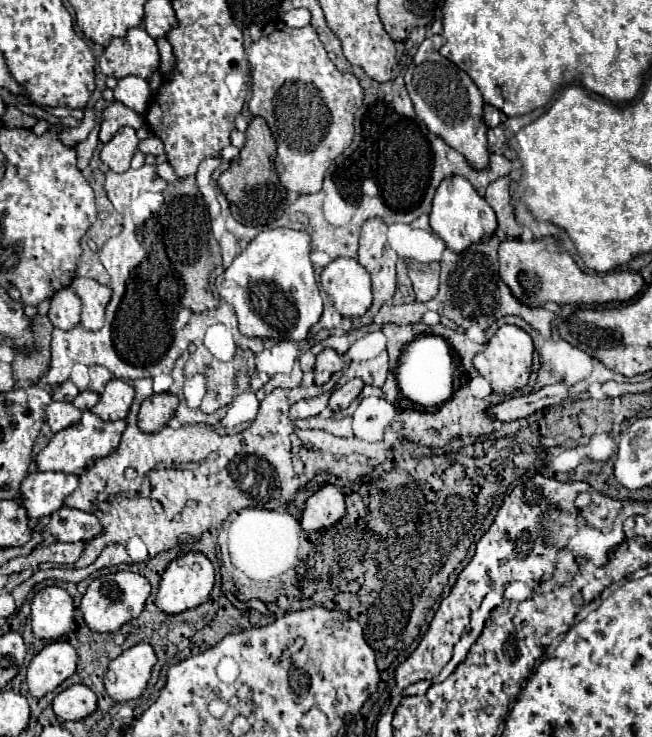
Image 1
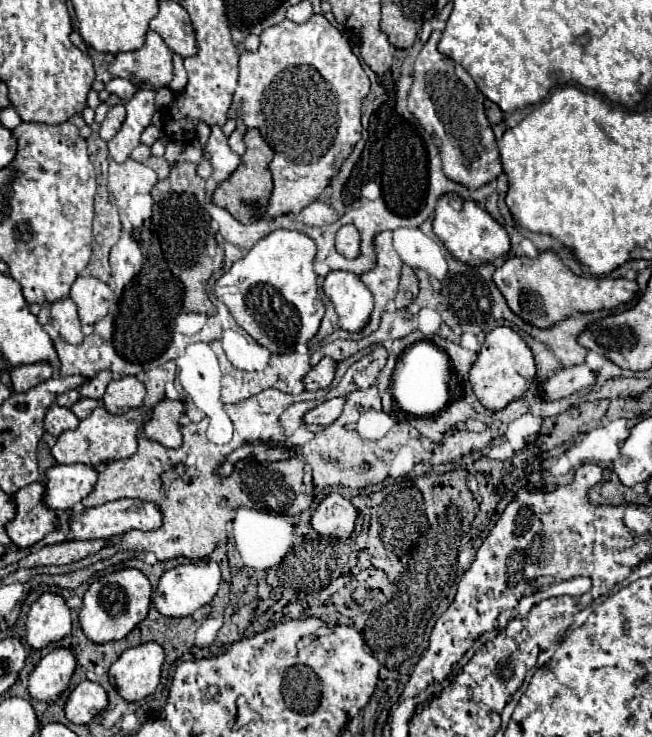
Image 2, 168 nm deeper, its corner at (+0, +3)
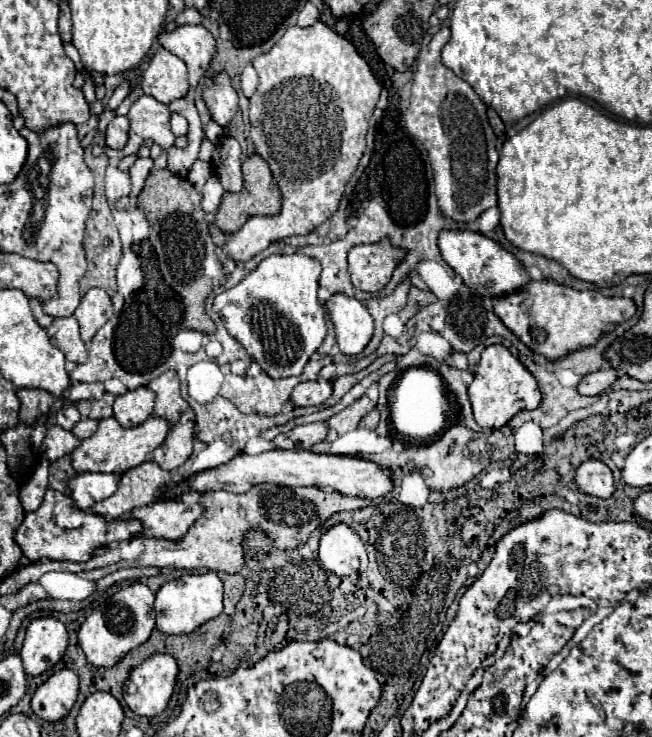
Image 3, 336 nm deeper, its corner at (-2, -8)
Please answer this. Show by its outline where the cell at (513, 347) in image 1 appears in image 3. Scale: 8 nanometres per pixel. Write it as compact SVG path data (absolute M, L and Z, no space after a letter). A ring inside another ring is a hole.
M502 344L488 346L474 372L474 382L468 386L474 418L482 428L502 428L520 410L534 410L540 404L540 388L526 366Z

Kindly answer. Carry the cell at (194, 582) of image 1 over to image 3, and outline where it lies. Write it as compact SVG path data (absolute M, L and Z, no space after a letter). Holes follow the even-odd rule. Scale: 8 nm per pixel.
M216 572L206 574L184 574L176 580L166 582L154 600L156 628L164 634L188 634L202 626L206 620L216 618L222 612L222 580Z

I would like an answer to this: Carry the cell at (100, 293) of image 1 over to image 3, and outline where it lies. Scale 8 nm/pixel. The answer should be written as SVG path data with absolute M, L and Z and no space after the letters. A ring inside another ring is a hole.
M90 288L82 296L82 302L76 308L74 316L80 324L82 340L88 344L92 336L98 332L98 328L102 328L112 316L112 300L102 288Z

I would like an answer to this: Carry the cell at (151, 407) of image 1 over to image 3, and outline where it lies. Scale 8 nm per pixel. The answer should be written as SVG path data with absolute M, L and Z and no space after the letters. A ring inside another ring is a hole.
M176 422L170 426L164 444L152 452L152 460L164 470L174 470L182 466L192 454L194 422Z

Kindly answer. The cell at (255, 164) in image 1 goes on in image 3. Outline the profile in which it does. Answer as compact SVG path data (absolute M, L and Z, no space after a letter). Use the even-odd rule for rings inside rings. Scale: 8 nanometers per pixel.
M252 154L252 156L246 156L242 160L242 178L244 178L244 188L240 192L226 192L222 196L220 208L214 214L214 224L220 230L230 232L230 234L240 230L250 216L276 214L280 210L280 204L282 204L282 194L278 190L278 184L274 180L274 176L270 174L268 162L260 154Z

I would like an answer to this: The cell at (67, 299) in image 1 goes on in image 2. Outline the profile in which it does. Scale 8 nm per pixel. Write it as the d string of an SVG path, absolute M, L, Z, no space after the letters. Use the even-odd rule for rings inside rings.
M72 299L66 301L56 301L50 305L50 321L48 321L58 335L70 343L70 345L78 345L84 341L84 333L82 333L82 325L76 313L76 305Z

